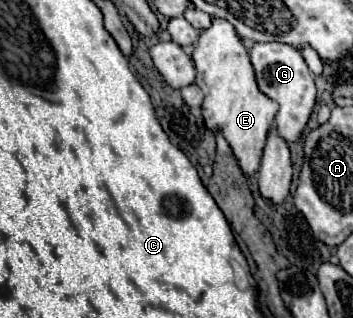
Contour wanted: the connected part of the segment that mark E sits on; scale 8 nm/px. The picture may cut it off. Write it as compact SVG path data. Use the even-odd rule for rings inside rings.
M213 18L211 26L201 32L191 60L197 70L195 84L205 94L203 118L207 128L213 132L221 132L225 136L239 160L241 170L247 176L255 174L259 168L267 132L273 126L273 118L277 114L277 104L275 100L259 92L249 50L243 46L243 40L235 32L233 24L229 24L227 20Z

